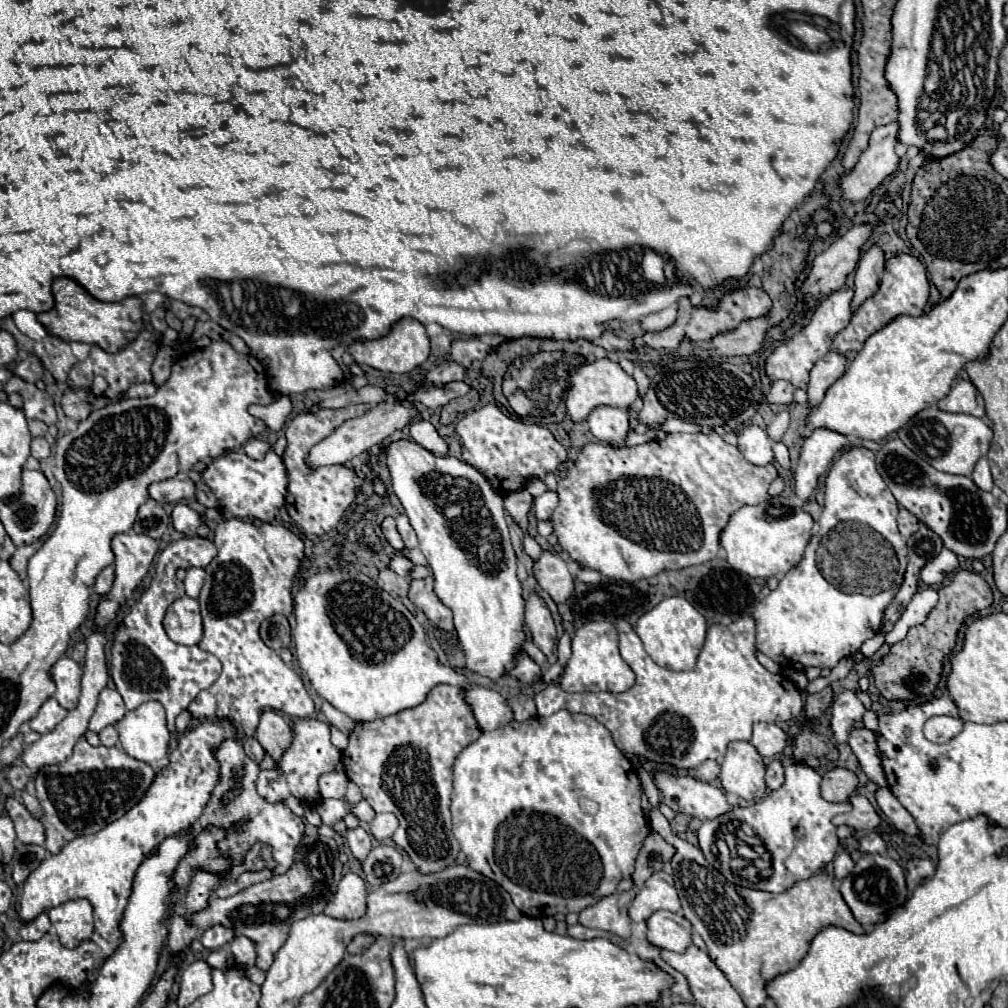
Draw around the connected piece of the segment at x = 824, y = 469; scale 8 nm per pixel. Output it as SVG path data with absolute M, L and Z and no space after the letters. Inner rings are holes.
M816 429L816 433L812 433L812 437L804 439L804 445L800 451L800 461L794 471L794 493L792 495L798 497L800 501L808 501L818 485L818 479L828 473L828 467L832 465L834 455L846 443L848 443L848 437L840 437L840 433L828 433L828 429Z

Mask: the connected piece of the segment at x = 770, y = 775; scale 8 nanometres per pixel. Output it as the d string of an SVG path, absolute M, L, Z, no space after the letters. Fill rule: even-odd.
M774 759L768 767L766 767L766 785L770 789L778 789L784 783L784 765L780 759Z

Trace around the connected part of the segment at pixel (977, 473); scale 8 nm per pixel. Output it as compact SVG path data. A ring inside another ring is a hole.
M984 457L976 463L972 481L976 483L978 489L982 489L982 491L992 491L994 483L992 483L992 475L990 475L990 465L988 465L988 461L986 461Z

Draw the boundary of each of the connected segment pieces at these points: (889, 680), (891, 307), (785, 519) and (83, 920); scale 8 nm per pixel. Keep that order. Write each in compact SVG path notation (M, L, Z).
M958 571L950 585L938 589L938 605L932 609L924 625L916 625L908 631L906 639L896 643L890 653L882 659L880 665L872 669L872 677L876 681L876 687L884 699L898 699L898 701L912 701L912 703L924 703L934 697L940 675L944 669L944 657L956 647L958 631L964 625L964 621L992 605L992 591L988 583L974 571Z
M912 255L890 257L886 261L886 269L884 269L884 277L882 277L882 285L878 293L870 297L864 305L860 305L860 309L852 315L852 321L848 323L848 327L836 335L834 349L844 355L850 351L858 353L864 347L866 339L878 329L882 329L884 325L888 325L896 315L912 315L912 317L924 315L928 297L930 297L930 281L926 277L924 265Z
M772 497L758 505L744 505L732 513L720 533L720 545L734 571L750 577L774 577L776 573L790 571L802 559L812 525L812 517L794 505L792 497Z
M86 899L66 901L48 911L50 923L56 929L64 947L76 947L80 941L90 939L94 933L92 905Z

